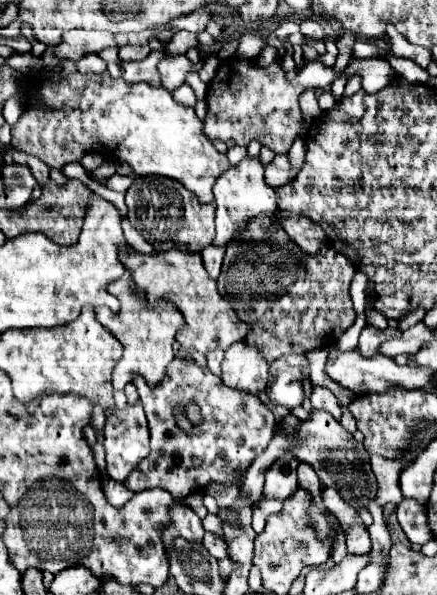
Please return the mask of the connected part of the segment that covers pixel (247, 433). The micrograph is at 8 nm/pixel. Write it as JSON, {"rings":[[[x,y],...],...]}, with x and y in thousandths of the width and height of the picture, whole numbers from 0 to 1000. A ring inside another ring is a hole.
{"rings":[[[419,602],[396,605],[396,618],[387,618],[387,632],[378,632],[378,645],[368,645],[368,652],[341,652],[332,639],[323,639],[318,632],[309,632],[304,642],[314,645],[323,679],[341,706],[341,726],[346,726],[346,763],[286,807],[286,817],[309,827],[364,817],[378,820],[400,840],[419,840],[423,834],[460,824],[478,810],[529,817],[529,810],[542,810],[542,800],[561,800],[574,776],[588,770],[588,763],[597,763],[616,750],[629,729],[634,703],[588,666],[561,666],[556,659],[533,659],[529,652],[515,652],[506,639],[492,629],[483,629],[474,618],[460,618],[451,612],[428,612]],[[437,672],[455,679],[465,696],[465,713],[446,716],[437,733],[419,733],[414,723],[400,716],[396,689],[410,679],[423,686],[428,676]]]}

